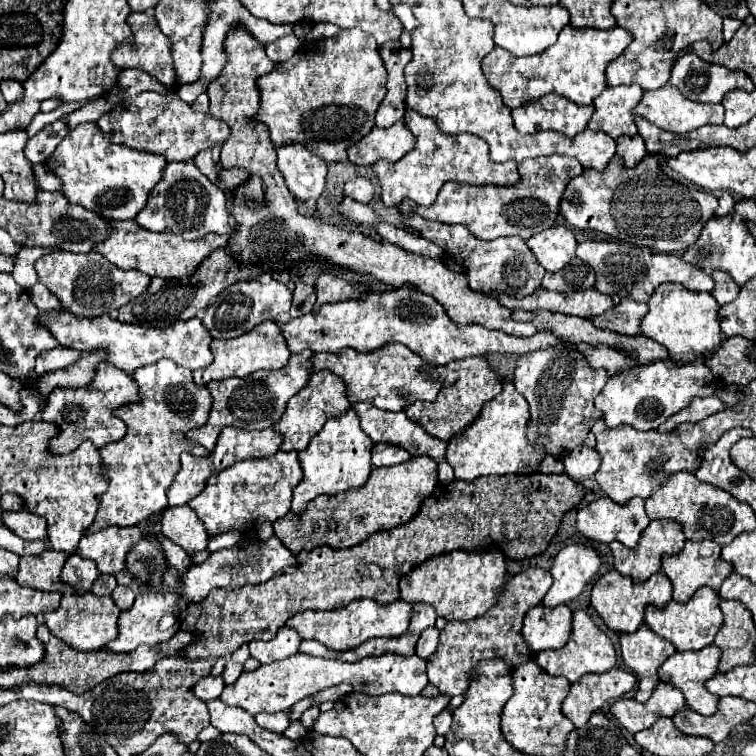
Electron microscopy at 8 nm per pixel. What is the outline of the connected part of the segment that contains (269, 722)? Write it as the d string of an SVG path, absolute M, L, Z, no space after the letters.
M282 711L282 713L272 713L272 715L260 713L260 715L256 715L254 719L256 719L258 725L264 725L266 729L276 731L276 733L284 733L284 729L290 725L286 711Z

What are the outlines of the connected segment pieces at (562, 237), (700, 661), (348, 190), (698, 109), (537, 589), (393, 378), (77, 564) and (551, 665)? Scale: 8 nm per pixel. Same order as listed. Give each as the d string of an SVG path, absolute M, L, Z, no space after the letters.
M556 225L530 237L526 245L530 247L536 261L546 271L560 271L570 259L576 257L578 243L576 243L574 233L568 227Z
M708 645L700 651L676 651L674 655L670 655L668 661L664 661L664 665L660 665L658 669L658 675L660 675L660 681L666 681L666 683L672 683L676 685L682 693L684 693L684 699L686 699L686 705L702 715L712 715L716 711L716 703L718 703L718 697L712 695L708 689L706 689L706 681L710 677L714 677L718 673L718 659L720 659L720 649L716 645Z
M358 177L358 179L352 179L344 185L344 195L356 199L358 203L370 203L374 197L374 187L368 179Z
M666 83L664 87L660 87L656 91L644 91L642 101L634 107L634 117L636 115L648 119L650 123L658 125L664 131L688 133L688 131L694 131L696 127L702 127L702 125L708 125L708 123L722 125L722 121L724 121L724 107L720 103L718 105L704 105L704 103L690 101L676 87Z
M538 567L526 569L504 583L498 595L498 603L494 603L486 615L482 615L480 619L472 619L468 623L448 621L446 627L440 631L438 649L428 659L430 683L434 683L440 689L440 693L462 695L468 689L468 681L470 681L468 671L476 667L480 659L504 657L512 667L518 667L534 659L534 653L528 649L528 645L520 635L522 619L532 607L536 607L544 599L550 585L552 585L550 571Z
M388 343L382 349L358 353L352 349L344 349L340 353L314 353L312 359L312 373L314 371L332 371L346 383L346 395L350 403L368 401L378 409L386 411L400 411L414 401L434 401L440 391L440 381L432 381L420 373L422 365L432 365L412 353L408 347L400 343Z
M78 553L70 555L64 569L62 569L62 581L66 581L68 585L72 585L78 593L88 593L92 589L92 583L96 581L96 577L100 577L96 563L80 557Z
M574 611L572 619L574 621L572 621L572 633L570 633L568 643L564 647L560 647L560 649L540 651L536 655L536 663L548 675L564 675L572 683L576 679L580 679L582 675L586 675L586 673L606 673L608 669L616 667L616 649L614 649L610 637L594 625L590 615L586 611Z

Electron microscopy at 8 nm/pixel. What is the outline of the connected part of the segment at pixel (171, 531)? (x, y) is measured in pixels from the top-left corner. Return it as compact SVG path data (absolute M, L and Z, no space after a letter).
M188 505L166 507L162 515L162 533L188 555L204 551L208 547L208 533Z

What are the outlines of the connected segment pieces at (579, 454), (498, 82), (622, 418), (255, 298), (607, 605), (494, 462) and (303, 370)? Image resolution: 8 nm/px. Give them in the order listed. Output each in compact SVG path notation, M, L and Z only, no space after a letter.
M584 445L570 451L570 455L566 455L564 459L564 471L574 481L592 477L598 471L598 467L600 467L600 455L594 449L588 449Z
M566 25L552 47L532 57L514 57L512 53L494 47L494 51L484 57L482 71L490 87L502 93L504 105L510 109L520 107L526 101L540 99L542 95L552 91L568 97L578 105L592 105L596 95L606 89L606 65L616 59L630 45L630 41L632 35L622 27L614 27L608 31L584 27L574 31L570 25Z
M656 361L650 365L634 365L610 377L602 393L596 397L596 409L604 413L604 421L608 427L626 423L636 427L638 431L650 431L658 429L658 425L664 423L670 415L684 409L694 397L710 397L714 389L716 381L710 369L700 361L686 363L682 367L668 367L668 363L664 361Z
M260 279L236 281L234 285L226 287L216 297L214 303L210 303L206 307L206 313L202 313L202 323L214 339L232 339L232 337L248 333L262 321L284 315L290 309L290 303L292 303L292 291L280 281L274 281L274 279L270 279L270 281L260 281Z
M608 571L602 577L598 577L596 583L592 585L592 607L614 631L636 631L640 627L640 619L644 621L646 605L664 607L670 599L672 599L672 583L662 571L638 583L634 583L634 579L620 575L618 571Z
M502 379L502 393L488 401L480 415L470 423L456 439L448 441L446 461L452 465L456 479L474 481L482 475L506 475L506 473L534 473L536 465L544 459L544 451L530 445L526 439L528 403L514 389L514 383Z
M302 351L298 355L292 355L288 365L278 369L278 371L256 371L254 375L248 375L244 379L224 379L224 381L214 381L208 383L206 387L212 393L212 407L210 407L210 415L204 427L192 429L188 431L188 439L206 445L208 451L214 449L220 431L230 425L230 427L238 427L238 429L268 429L272 427L280 415L286 409L286 403L292 395L296 395L310 379L310 359L312 351Z

